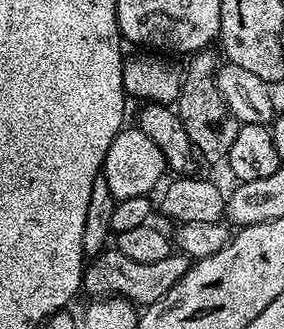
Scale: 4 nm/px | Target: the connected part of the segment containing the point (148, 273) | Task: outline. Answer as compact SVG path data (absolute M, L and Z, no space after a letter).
M108 248L85 265L81 285L83 291L90 294L89 297L122 297L133 305L147 308L160 300L186 274L191 263L191 259L183 253L173 252L154 264L142 264L141 261L127 259L120 250Z

